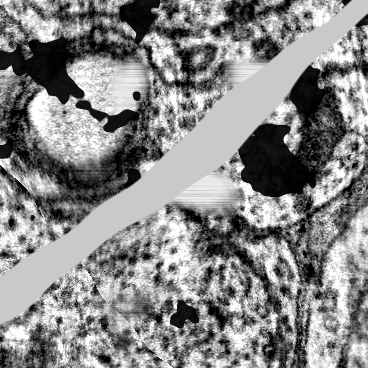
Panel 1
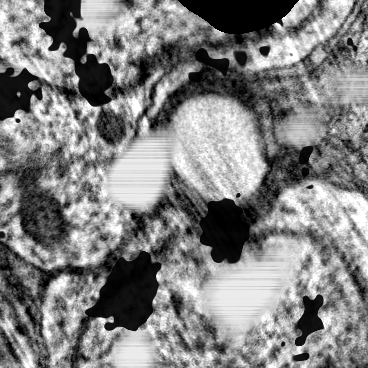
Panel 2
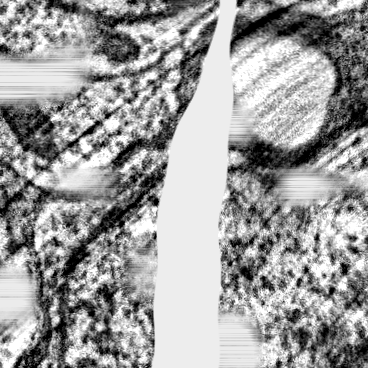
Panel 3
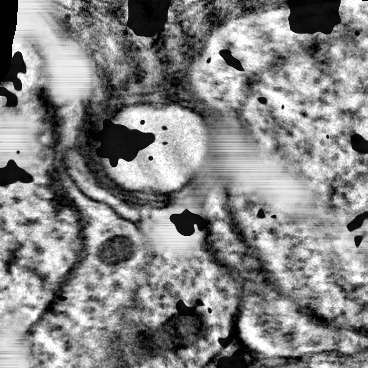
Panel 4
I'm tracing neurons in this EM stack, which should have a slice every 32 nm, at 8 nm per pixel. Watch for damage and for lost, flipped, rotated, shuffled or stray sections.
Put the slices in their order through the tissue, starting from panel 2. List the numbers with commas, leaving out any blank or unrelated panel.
2, 4, 3, 1

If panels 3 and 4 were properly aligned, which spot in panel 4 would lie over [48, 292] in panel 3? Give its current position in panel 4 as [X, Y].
[345, 344]

